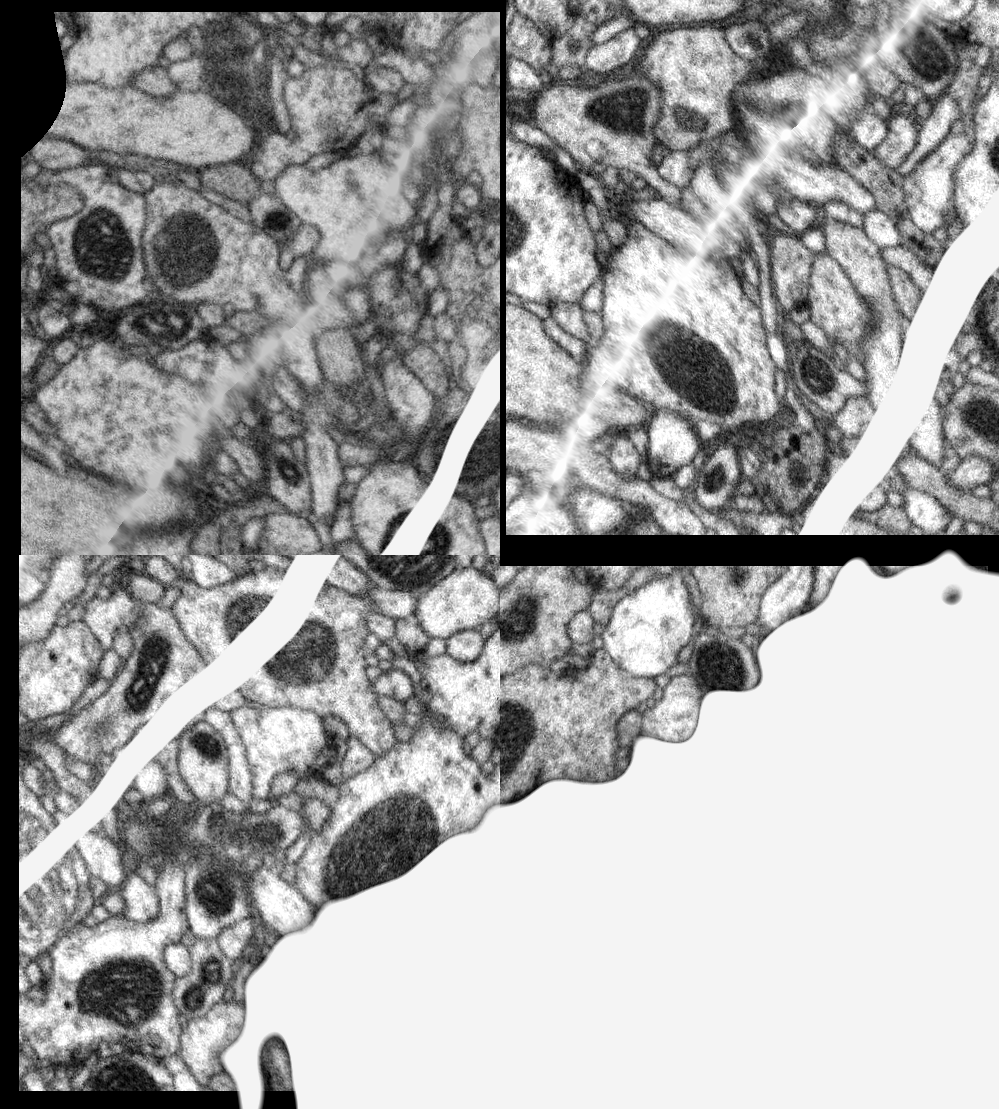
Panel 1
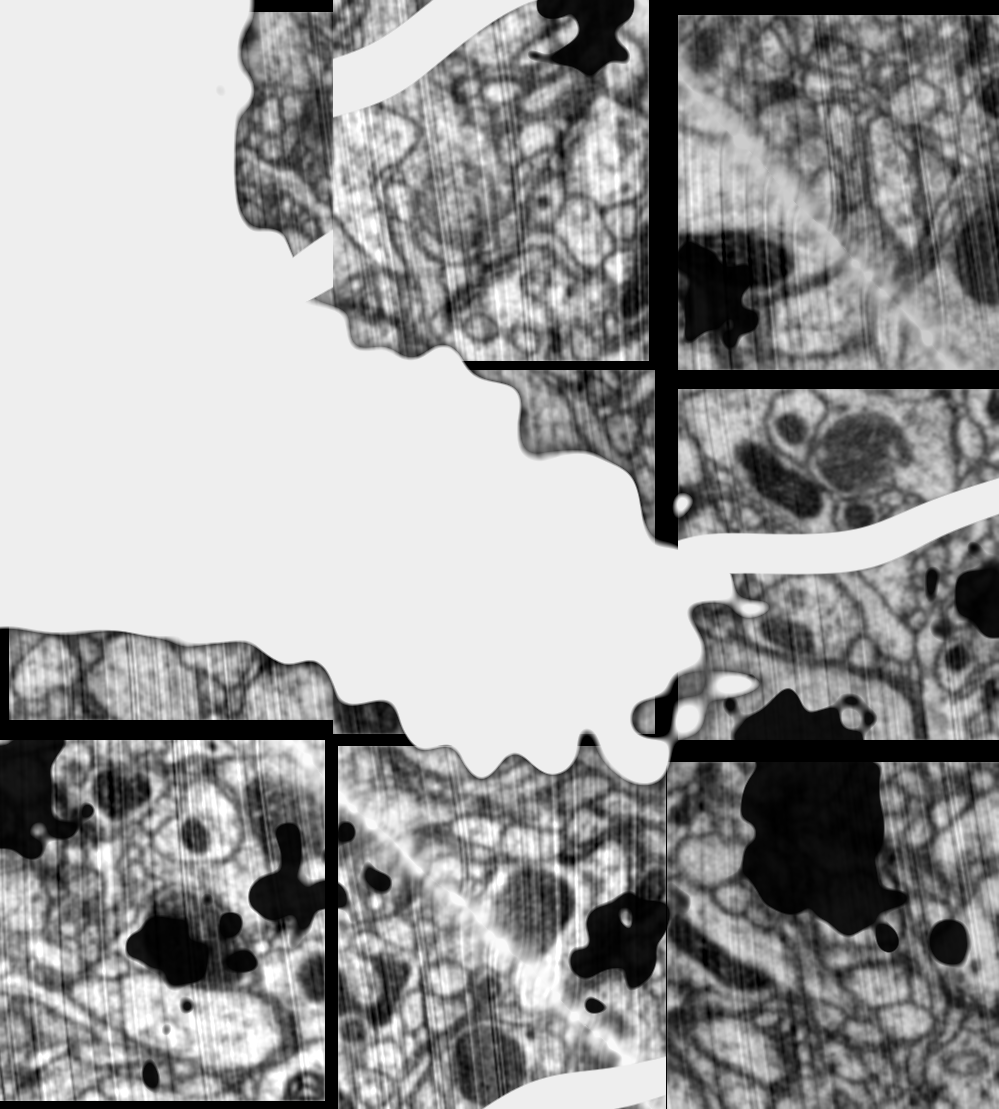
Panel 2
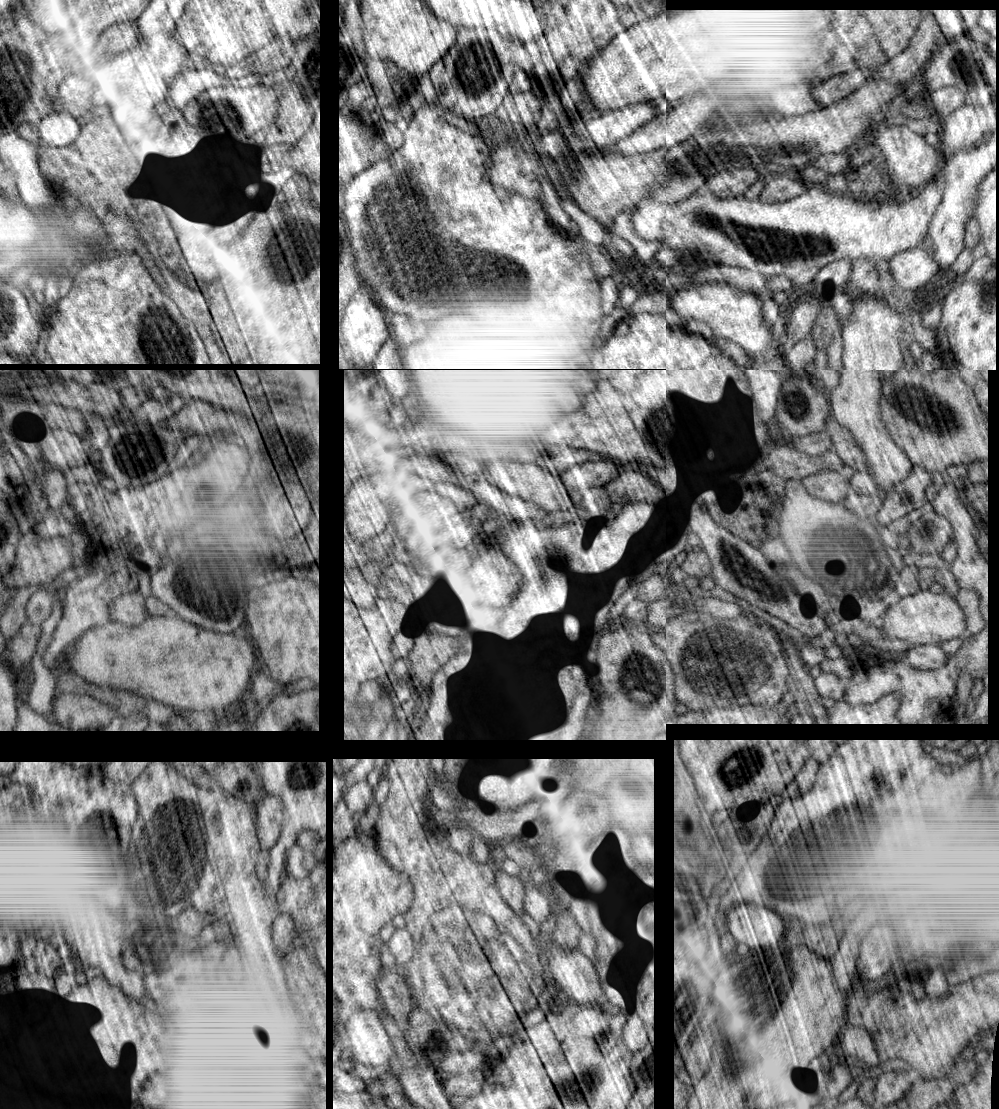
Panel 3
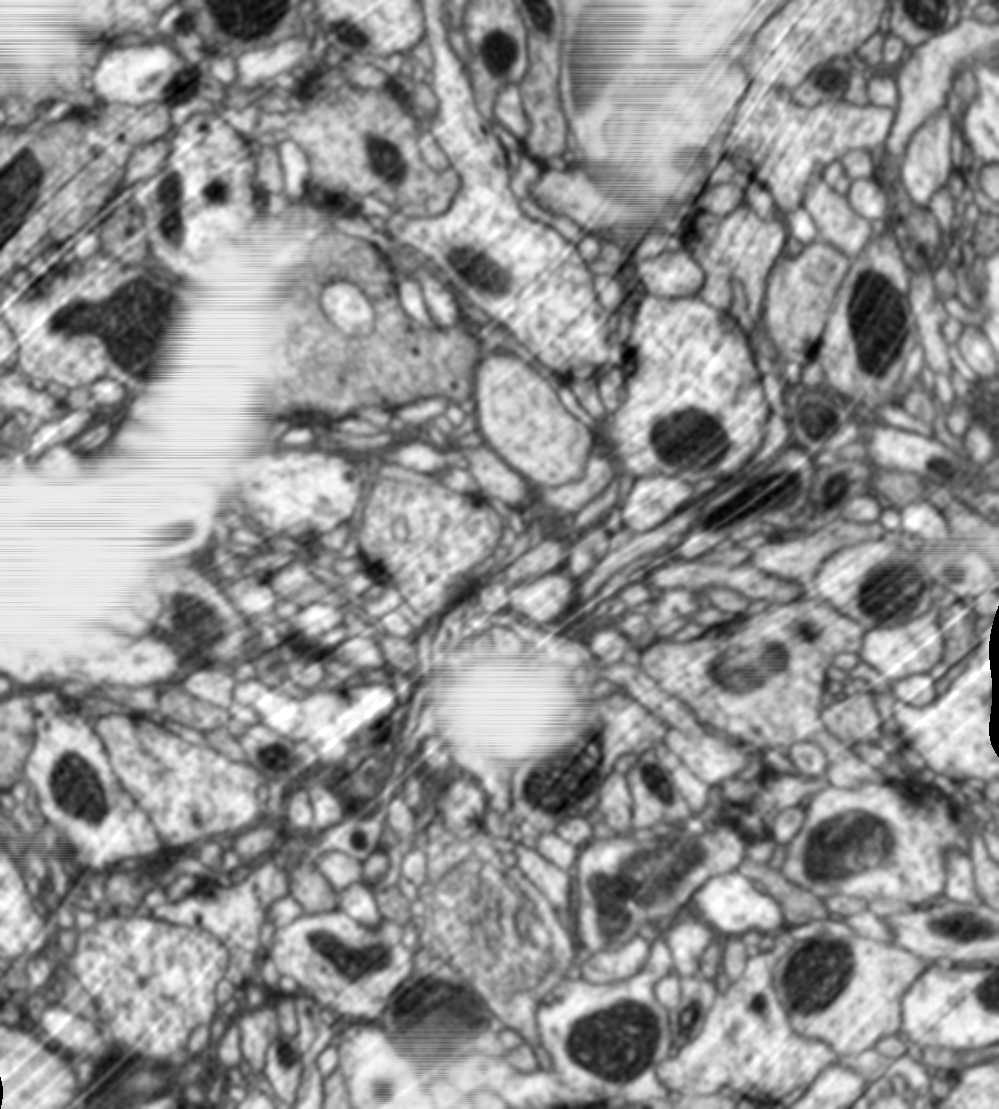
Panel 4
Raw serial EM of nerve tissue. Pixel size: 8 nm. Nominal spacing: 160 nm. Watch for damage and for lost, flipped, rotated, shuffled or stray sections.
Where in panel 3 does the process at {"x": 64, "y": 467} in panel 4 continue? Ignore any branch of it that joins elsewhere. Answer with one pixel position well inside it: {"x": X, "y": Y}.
{"x": 65, "y": 449}

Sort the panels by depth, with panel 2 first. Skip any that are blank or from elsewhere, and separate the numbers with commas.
2, 3, 1, 4

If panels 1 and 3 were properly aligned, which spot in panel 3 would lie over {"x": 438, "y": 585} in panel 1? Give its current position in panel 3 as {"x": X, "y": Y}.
{"x": 892, "y": 602}

